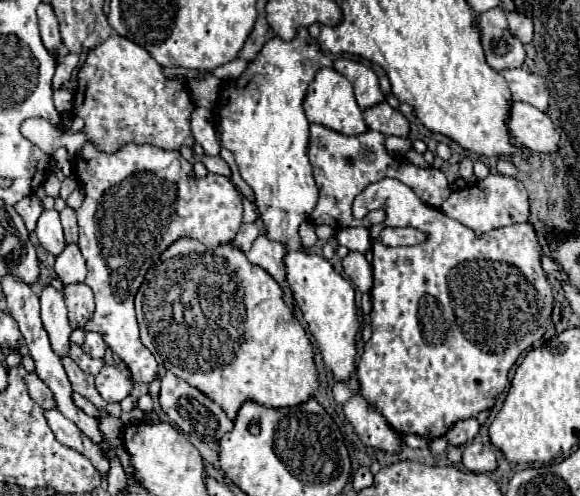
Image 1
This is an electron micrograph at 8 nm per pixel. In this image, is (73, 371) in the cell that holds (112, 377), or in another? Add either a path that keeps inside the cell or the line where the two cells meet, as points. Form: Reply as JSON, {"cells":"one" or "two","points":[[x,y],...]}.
{"cells":"two","points":[[94,375],[97,392],[99,392],[101,398],[103,398],[103,400],[105,400],[105,402],[108,403]]}

